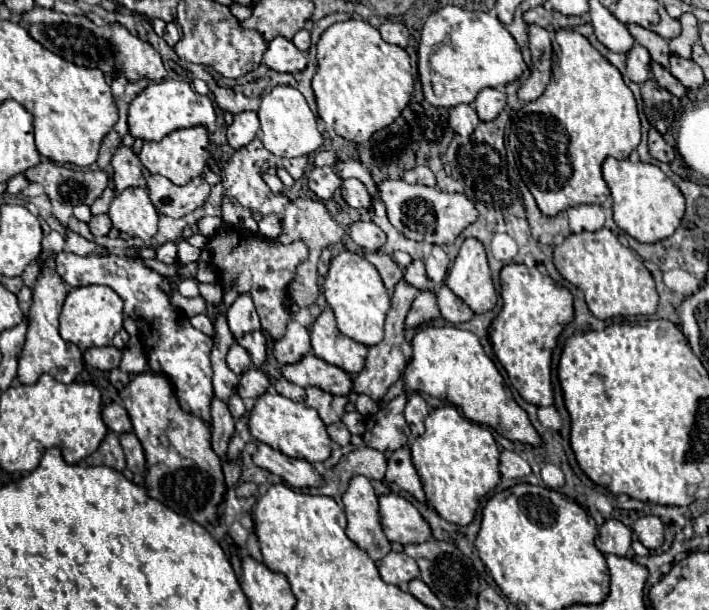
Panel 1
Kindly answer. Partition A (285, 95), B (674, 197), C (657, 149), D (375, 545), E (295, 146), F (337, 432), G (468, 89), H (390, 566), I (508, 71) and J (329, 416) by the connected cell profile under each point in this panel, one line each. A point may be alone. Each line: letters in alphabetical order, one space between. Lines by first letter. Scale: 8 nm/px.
A E
B
C
D
F
G I
H
J

